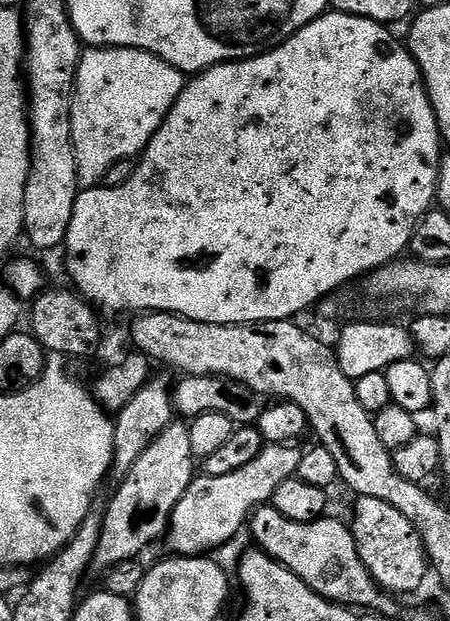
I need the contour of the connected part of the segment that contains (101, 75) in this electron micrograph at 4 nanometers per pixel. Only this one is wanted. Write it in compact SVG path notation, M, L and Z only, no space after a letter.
M95 47L82 54L73 88L71 137L77 186L98 186L116 162L136 160L155 137L171 105L183 93L187 76L158 55L134 47Z

